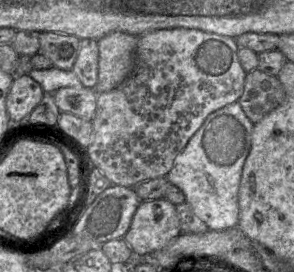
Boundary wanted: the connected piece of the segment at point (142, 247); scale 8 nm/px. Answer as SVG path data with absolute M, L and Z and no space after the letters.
M166 198L142 201L123 237L134 256L150 255L181 234L176 206Z

